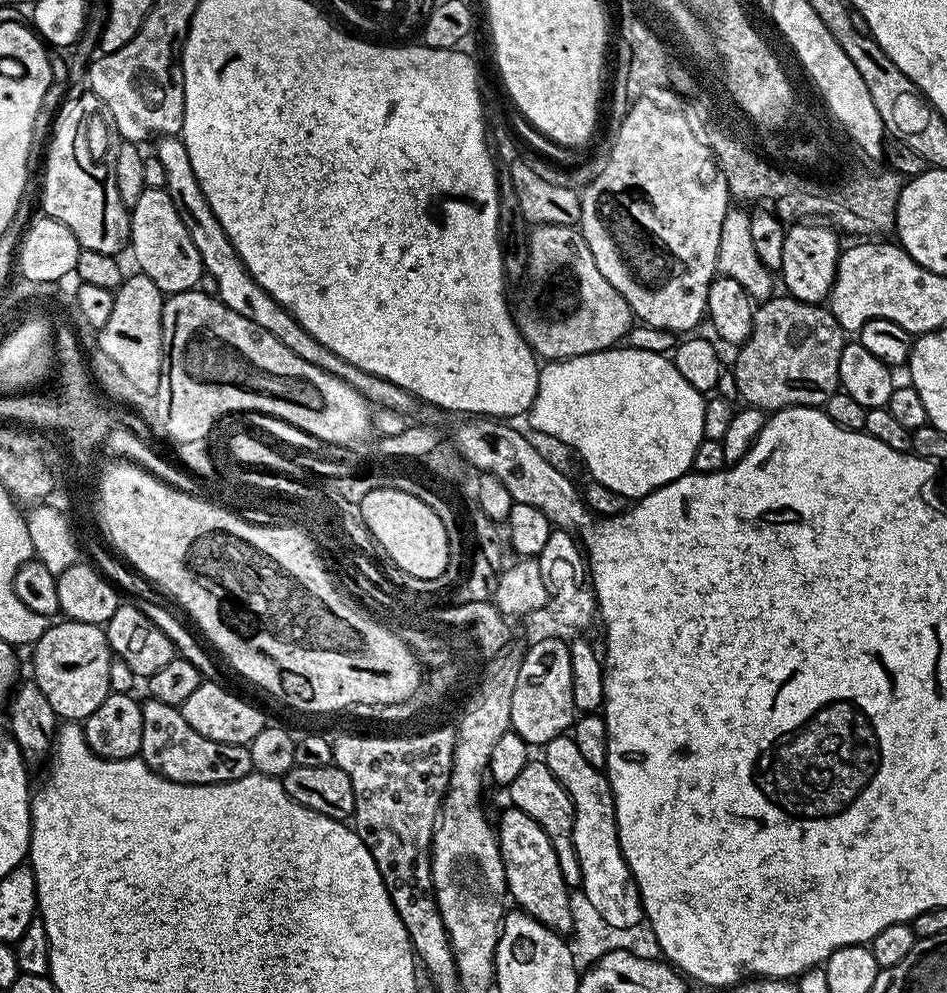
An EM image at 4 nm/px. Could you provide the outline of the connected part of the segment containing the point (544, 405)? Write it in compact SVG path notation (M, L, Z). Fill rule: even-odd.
M617 346L605 352L545 363L526 420L532 423L534 431L569 444L602 487L620 496L639 498L674 482L692 468L694 450L704 439L705 403L705 397L678 374L667 355Z

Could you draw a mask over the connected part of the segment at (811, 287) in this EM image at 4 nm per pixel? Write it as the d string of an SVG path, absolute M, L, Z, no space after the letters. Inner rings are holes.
M796 222L787 229L786 242L782 246L782 266L778 270L779 275L784 275L787 295L807 304L819 305L831 297L842 251L839 238L831 227L819 222Z

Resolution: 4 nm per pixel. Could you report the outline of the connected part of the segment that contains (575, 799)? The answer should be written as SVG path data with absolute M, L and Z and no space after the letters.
M571 735L555 736L549 744L543 745L542 752L544 763L568 791L574 806L576 817L572 837L582 870L579 887L610 926L630 927L639 924L645 919L644 907L636 880L620 849L616 829L616 798L607 775L586 762L586 757L578 750L578 742Z

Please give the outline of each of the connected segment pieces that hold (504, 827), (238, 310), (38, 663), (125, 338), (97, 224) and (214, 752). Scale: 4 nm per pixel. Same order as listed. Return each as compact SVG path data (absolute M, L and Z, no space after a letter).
M511 806L505 808L495 829L496 839L500 841L504 877L508 883L507 895L510 900L512 896L516 903L513 905L519 911L527 912L558 933L571 933L574 928L574 900L570 895L570 885L562 878L558 854L554 854L554 846L546 830L542 830L542 826L538 826L530 814Z
M161 136L155 141L154 155L158 162L162 162L162 170L166 170L166 182L164 191L170 194L170 202L174 202L174 210L178 210L178 218L182 218L182 226L190 234L194 246L204 263L207 279L216 283L215 295L234 314L242 314L242 318L250 318L254 326L262 326L266 334L274 334L282 346L294 350L298 358L306 358L306 362L314 362L322 370L334 374L345 380L354 390L358 390L365 396L369 403L379 408L389 408L392 412L408 412L414 405L412 393L394 386L386 378L378 378L334 354L334 350L326 350L318 338L314 338L302 327L296 319L277 302L269 292L262 290L258 282L248 272L248 267L240 261L240 255L236 247L230 242L226 230L222 230L222 222L210 210L210 202L206 202L206 194L202 194L202 186L198 186L198 178L194 178L194 166L190 166L190 154L186 154L186 146L180 136Z
M67 618L61 624L49 623L32 652L31 679L46 694L57 717L64 722L83 722L94 714L110 691L110 662L114 655L108 646L107 631L101 625Z
M129 275L124 283L114 292L114 310L110 310L110 318L106 318L106 326L98 330L100 336L96 344L100 352L120 371L120 384L124 387L124 400L136 408L151 409L156 403L160 367L162 366L162 306L166 299L165 293L154 286L154 282L146 275Z
M91 94L80 96L77 100L71 98L63 101L54 121L54 131L51 133L52 145L48 148L48 165L44 168L44 209L62 226L74 234L81 249L98 250L98 254L116 256L119 248L130 240L130 212L120 201L118 186L112 177L109 161L99 156L100 148L96 143L110 136L110 117L104 111L100 99Z
M151 698L145 699L142 705L142 740L138 755L159 776L183 784L221 784L249 776L254 770L247 746L214 742L198 734L177 705Z

